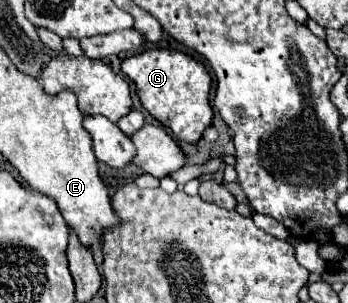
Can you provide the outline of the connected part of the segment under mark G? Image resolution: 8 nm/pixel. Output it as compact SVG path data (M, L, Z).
M151 48L131 58L125 58L121 62L121 70L135 82L137 96L141 98L145 110L157 122L169 128L175 138L183 142L197 142L201 138L203 130L211 124L213 118L213 110L209 104L211 76L205 70L203 62L191 58L185 52Z

